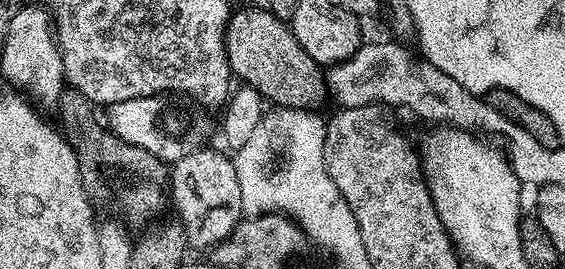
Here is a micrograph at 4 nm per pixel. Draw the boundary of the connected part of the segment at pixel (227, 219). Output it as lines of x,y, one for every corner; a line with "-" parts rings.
199,148
173,163
168,174
168,194
172,206
178,209
177,221
186,233
186,245
191,251
209,251
225,242
244,218
239,209
240,183
237,180
239,167
233,165
218,150

